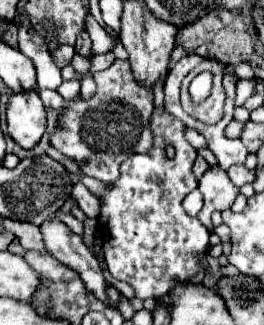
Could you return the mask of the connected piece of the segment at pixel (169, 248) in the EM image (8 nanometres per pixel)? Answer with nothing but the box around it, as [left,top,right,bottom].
[97,107,209,299]

